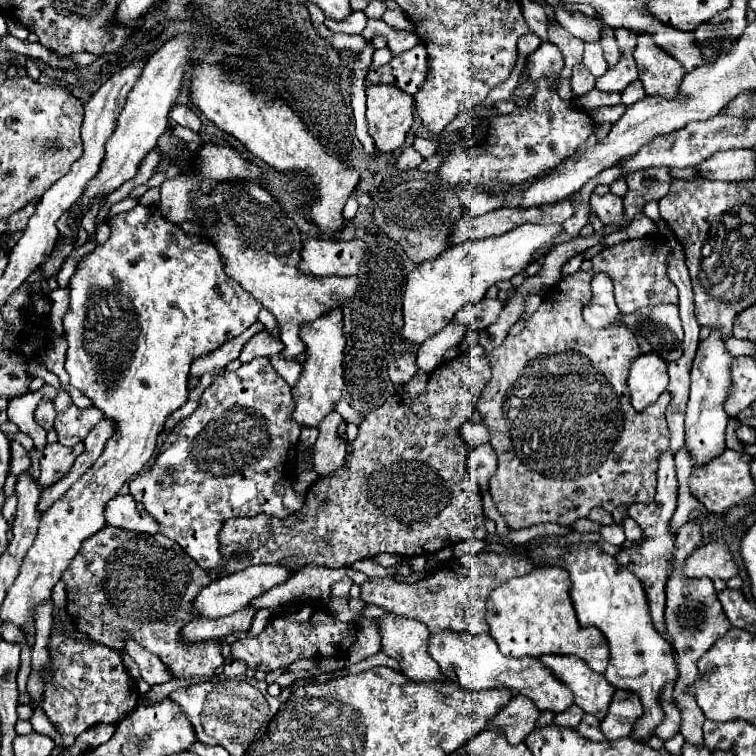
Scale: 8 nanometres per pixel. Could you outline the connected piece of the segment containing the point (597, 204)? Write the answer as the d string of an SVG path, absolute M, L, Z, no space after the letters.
M607 193L607 195L593 195L591 197L591 209L597 213L597 217L605 223L605 225L625 225L627 221L623 219L623 199Z

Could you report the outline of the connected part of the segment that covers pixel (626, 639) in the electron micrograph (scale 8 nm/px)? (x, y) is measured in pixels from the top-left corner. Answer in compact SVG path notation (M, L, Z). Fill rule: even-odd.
M581 541L567 549L563 555L563 567L571 579L569 595L575 605L579 625L597 627L609 643L611 659L607 671L603 673L605 679L615 689L635 693L643 705L643 715L635 721L631 739L645 743L653 737L655 727L665 715L659 703L663 687L679 677L675 651L651 623L645 587L637 581L637 577L633 577L633 573L629 573L629 569L621 569L617 561L613 561L613 555L605 553L597 547L597 543Z

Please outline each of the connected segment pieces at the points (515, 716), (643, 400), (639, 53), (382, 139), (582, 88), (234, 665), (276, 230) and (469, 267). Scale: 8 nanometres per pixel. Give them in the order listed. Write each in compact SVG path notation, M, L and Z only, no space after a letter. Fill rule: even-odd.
M517 695L507 703L507 707L501 709L501 713L495 715L493 725L503 727L507 741L511 745L517 745L523 743L523 739L535 729L539 713L541 711L533 707L533 701L529 701L529 697Z
M655 353L639 355L637 361L633 361L627 379L633 409L643 411L647 405L655 403L657 397L665 391L667 383L669 375L665 361L661 361L661 357L657 357Z
M649 33L637 35L633 57L647 95L677 95L685 67L677 63L675 57L669 57L669 53L665 53L659 45L653 45L653 37L649 37Z
M369 85L367 125L379 151L395 151L403 147L413 125L413 97L391 85Z
M575 65L573 75L571 75L571 87L575 95L585 95L595 87L595 77L585 65Z
M229 659L227 663L225 663L225 667L223 667L223 673L225 673L225 677L235 677L237 675L245 675L245 663L241 663L241 661L235 661L235 659Z
M235 181L229 185L219 185L213 197L195 197L197 207L215 207L219 213L219 223L211 227L211 237L215 239L215 247L219 249L223 261L225 261L225 273L239 281L243 289L247 289L255 299L267 307L275 319L279 321L281 327L281 341L285 349L281 351L283 357L293 359L297 357L303 349L305 343L301 343L301 325L311 323L323 313L329 313L333 309L339 309L351 301L351 297L357 295L359 281L357 277L315 277L309 273L301 273L299 263L301 263L301 235L297 225L283 213L281 205L265 191L263 187L257 185L257 181Z
M553 223L553 225L521 225L521 227L517 227L505 235L499 235L499 237L489 237L489 239L481 239L481 241L465 241L463 245L449 247L445 253L441 253L433 261L423 261L421 265L417 265L413 269L413 273L409 275L407 287L405 287L403 335L407 339L411 339L413 343L421 345L425 339L439 333L465 305L481 301L491 285L505 281L505 279L513 279L517 273L523 273L531 265L533 253L549 247L553 243L553 239L557 239L557 235L561 235L561 233L563 233L563 225L557 225L557 223Z

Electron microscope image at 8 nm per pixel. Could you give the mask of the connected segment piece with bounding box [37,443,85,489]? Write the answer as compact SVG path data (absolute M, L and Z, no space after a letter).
M47 443L41 455L41 475L37 479L41 489L47 489L49 485L61 481L73 467L73 461L83 453L83 443L77 443L73 447L63 447L61 443Z

